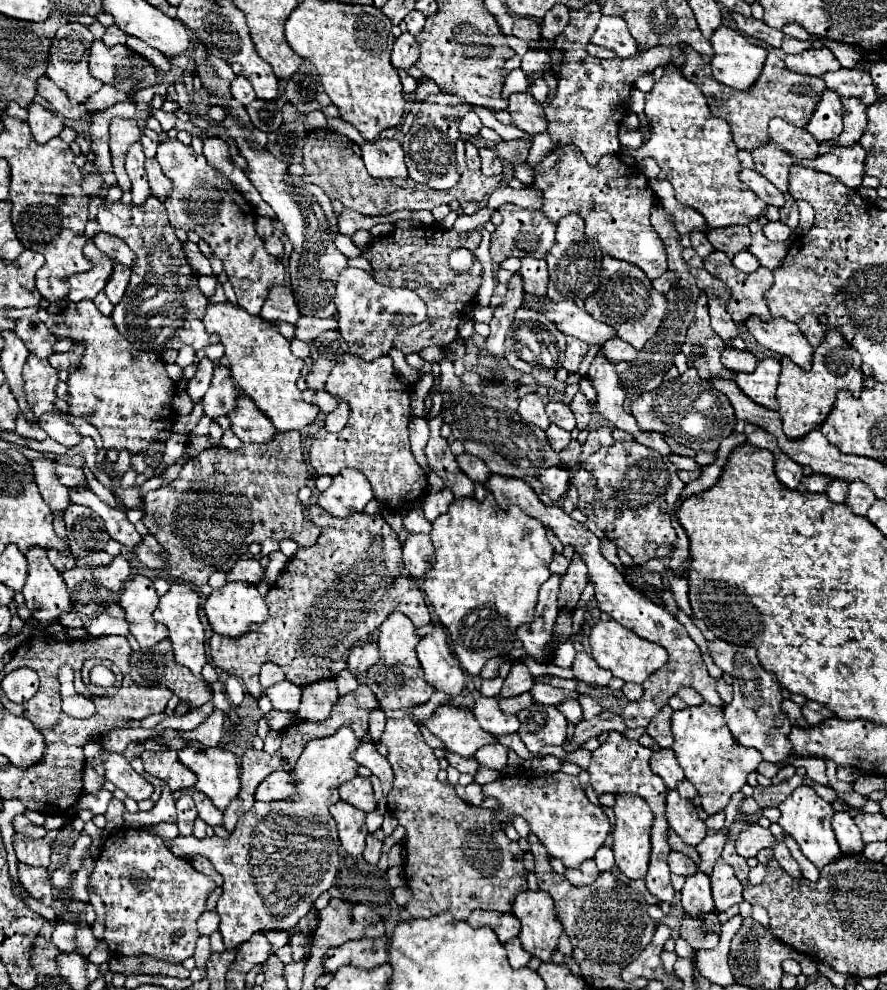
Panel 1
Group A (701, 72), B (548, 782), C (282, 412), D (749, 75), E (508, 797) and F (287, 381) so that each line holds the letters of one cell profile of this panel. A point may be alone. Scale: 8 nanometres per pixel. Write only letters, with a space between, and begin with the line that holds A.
A
B E
C F
D

